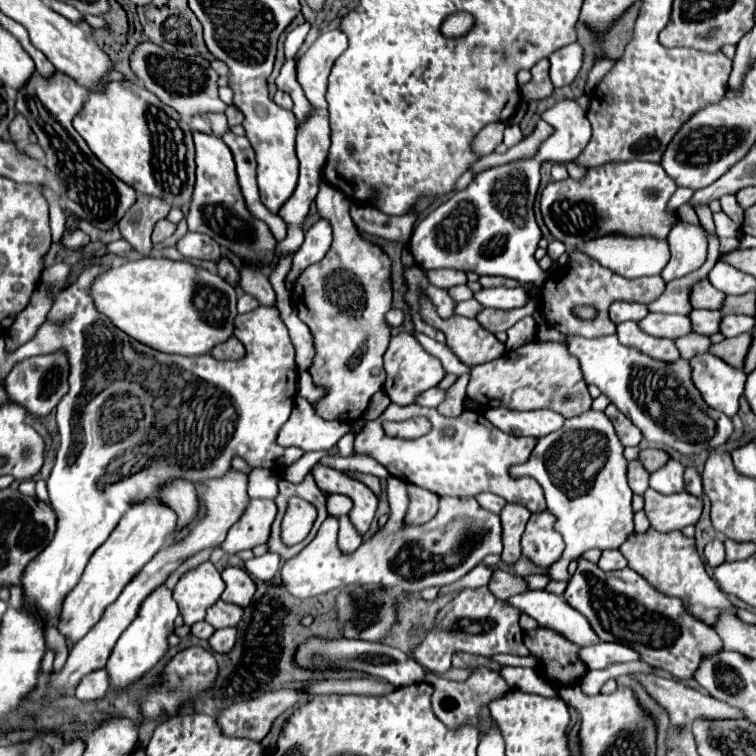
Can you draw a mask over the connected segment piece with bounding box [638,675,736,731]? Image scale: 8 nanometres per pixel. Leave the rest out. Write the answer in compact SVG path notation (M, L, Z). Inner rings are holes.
M638 675L646 691L670 713L670 723L674 729L688 729L696 719L736 719L734 709L724 701L696 691L682 681L656 677L656 675Z

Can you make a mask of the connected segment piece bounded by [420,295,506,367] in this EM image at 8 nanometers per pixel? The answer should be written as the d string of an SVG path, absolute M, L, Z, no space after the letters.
M420 295L420 314L426 323L444 331L448 347L468 367L492 361L506 353L504 343L500 343L494 333L486 331L476 319L460 315L454 315L446 321L441 319L437 316L432 301L426 299L426 295Z

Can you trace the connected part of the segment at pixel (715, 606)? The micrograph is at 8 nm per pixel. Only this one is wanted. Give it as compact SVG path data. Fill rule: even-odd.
M652 527L644 533L632 533L632 535L634 537L628 537L628 541L624 541L624 545L620 545L618 551L628 559L628 567L638 575L642 575L658 591L662 591L664 595L680 597L688 607L688 611L698 619L706 621L708 625L716 621L716 615L720 611L734 613L728 597L718 589L716 581L706 573L704 563L700 561L700 555L696 551L694 539L684 537L680 531L660 533Z

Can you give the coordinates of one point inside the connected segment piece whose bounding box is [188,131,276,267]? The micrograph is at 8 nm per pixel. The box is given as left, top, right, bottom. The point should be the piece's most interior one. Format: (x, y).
(217, 209)

